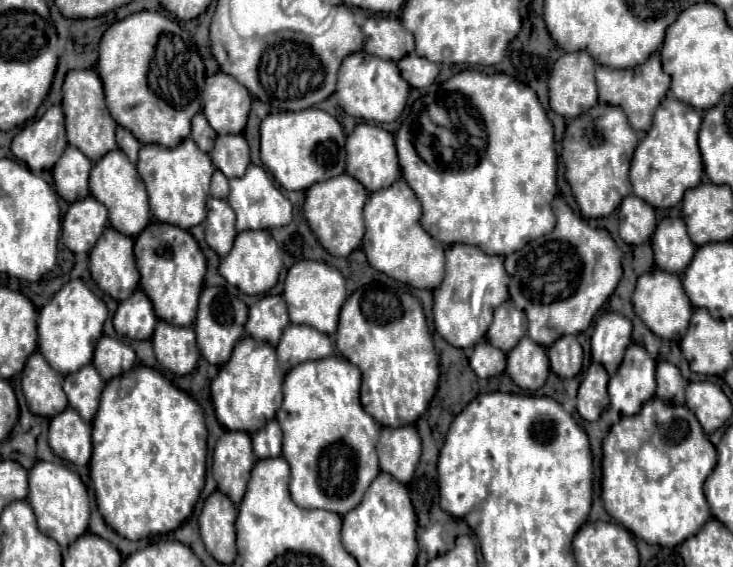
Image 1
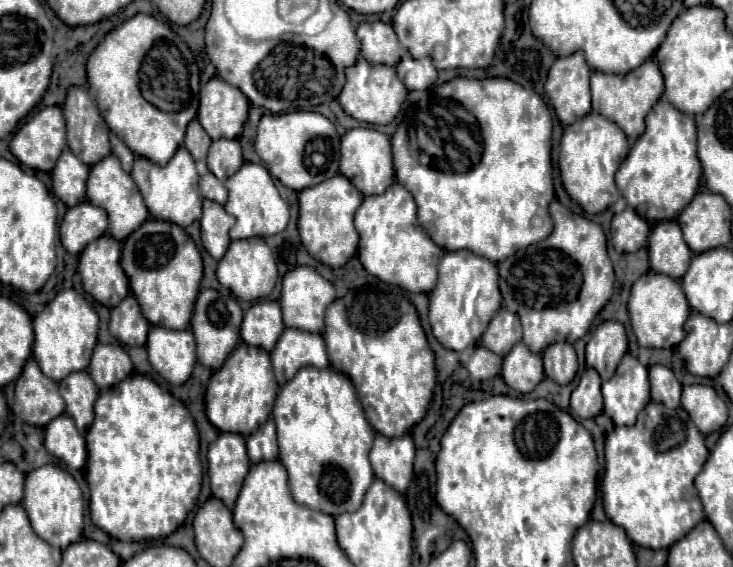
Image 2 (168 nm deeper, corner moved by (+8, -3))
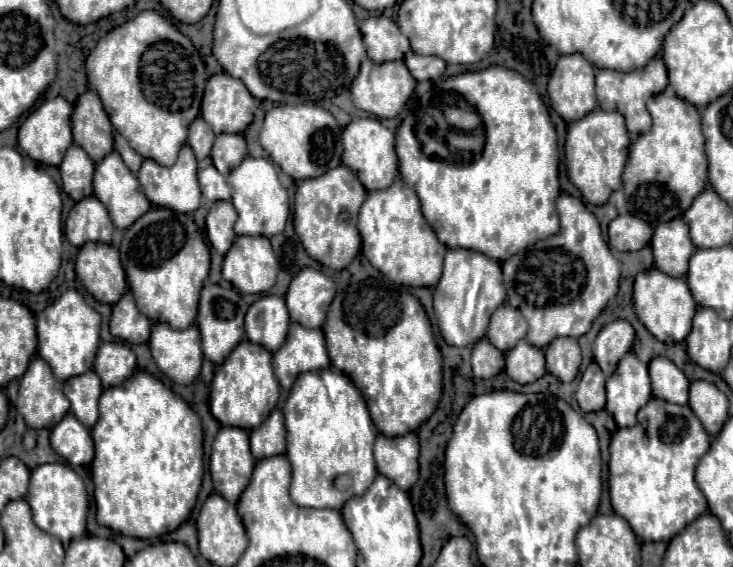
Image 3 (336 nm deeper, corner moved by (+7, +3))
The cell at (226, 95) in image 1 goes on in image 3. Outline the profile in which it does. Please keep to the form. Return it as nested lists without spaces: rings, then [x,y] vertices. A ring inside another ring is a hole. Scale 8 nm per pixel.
[[[214,74],[206,82],[202,98],[202,118],[212,126],[214,134],[240,134],[252,122],[256,100],[248,94],[244,82],[230,74]]]

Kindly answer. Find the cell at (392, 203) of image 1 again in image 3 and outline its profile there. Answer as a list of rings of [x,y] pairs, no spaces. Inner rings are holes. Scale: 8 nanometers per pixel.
[[[396,178],[386,190],[368,192],[358,214],[358,232],[362,236],[362,254],[388,280],[404,286],[436,286],[440,280],[446,246],[424,220],[416,192],[402,178]]]

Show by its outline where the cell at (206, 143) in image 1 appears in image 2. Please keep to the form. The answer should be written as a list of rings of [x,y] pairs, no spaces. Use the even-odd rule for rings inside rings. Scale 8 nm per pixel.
[[[197,118],[191,120],[191,124],[187,126],[187,134],[185,134],[185,148],[191,152],[195,160],[205,160],[209,146],[211,146],[211,138],[207,136],[199,120]]]

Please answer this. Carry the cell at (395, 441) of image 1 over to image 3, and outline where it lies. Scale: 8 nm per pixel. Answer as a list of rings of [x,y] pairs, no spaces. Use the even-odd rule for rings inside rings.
[[[404,434],[404,438],[376,436],[374,442],[376,468],[402,490],[410,490],[418,478],[418,436]]]

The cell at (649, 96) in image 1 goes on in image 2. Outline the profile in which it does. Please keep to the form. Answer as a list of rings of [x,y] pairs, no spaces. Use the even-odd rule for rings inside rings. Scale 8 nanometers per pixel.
[[[647,60],[645,64],[635,68],[635,72],[629,72],[625,76],[603,72],[593,72],[591,76],[593,112],[599,112],[601,116],[615,120],[615,124],[623,128],[623,132],[631,142],[635,142],[645,132],[645,116],[653,108],[653,104],[661,98],[661,94],[663,94],[663,74],[653,60]]]

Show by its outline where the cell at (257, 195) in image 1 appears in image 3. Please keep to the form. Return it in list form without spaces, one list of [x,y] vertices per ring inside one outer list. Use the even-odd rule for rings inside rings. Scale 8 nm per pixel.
[[[246,156],[236,170],[228,176],[228,184],[234,188],[234,208],[238,212],[238,220],[234,224],[234,232],[240,234],[260,234],[260,236],[274,236],[280,234],[286,226],[290,214],[290,200],[286,188],[280,184],[274,164],[266,158],[252,158]]]

